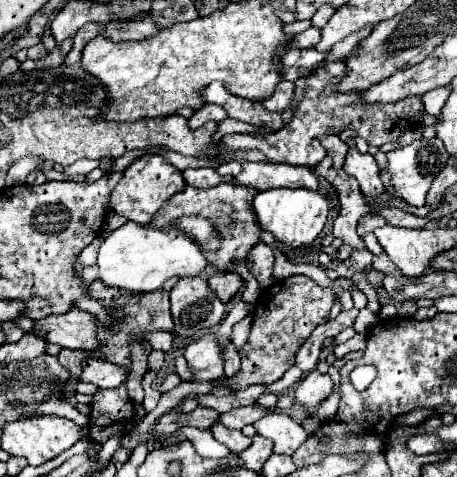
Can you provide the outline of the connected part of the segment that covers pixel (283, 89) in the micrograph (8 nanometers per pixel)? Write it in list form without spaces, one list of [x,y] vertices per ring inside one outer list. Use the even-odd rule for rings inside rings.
[[[282,81],[282,83],[276,87],[274,95],[268,97],[268,99],[264,99],[262,105],[264,105],[268,111],[280,111],[280,113],[290,111],[290,109],[292,109],[292,103],[294,103],[294,89],[296,89],[296,87],[294,87],[292,81]]]

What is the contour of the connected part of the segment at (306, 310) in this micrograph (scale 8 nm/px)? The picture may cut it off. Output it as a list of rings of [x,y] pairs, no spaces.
[[[294,275],[294,277],[288,277],[284,281],[278,281],[274,283],[272,287],[264,289],[256,307],[254,307],[254,323],[252,323],[252,331],[250,331],[250,337],[248,341],[238,349],[240,353],[240,359],[242,359],[242,365],[240,365],[240,373],[232,375],[228,379],[228,385],[236,391],[240,389],[246,389],[254,383],[274,383],[278,381],[292,365],[294,365],[294,355],[296,351],[302,347],[302,343],[310,337],[310,333],[320,325],[320,323],[326,323],[326,317],[334,305],[334,291],[328,289],[328,287],[320,287],[316,285],[310,277],[304,277],[304,275]]]

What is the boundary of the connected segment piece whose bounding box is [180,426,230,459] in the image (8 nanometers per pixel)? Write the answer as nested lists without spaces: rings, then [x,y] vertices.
[[[182,427],[181,432],[196,449],[196,452],[203,458],[219,457],[227,458],[230,454],[229,449],[214,439],[210,430],[200,430],[195,427]]]

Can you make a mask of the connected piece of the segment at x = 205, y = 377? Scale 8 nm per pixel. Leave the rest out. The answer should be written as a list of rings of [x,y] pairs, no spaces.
[[[204,335],[184,351],[188,367],[192,369],[192,381],[214,381],[224,375],[224,359],[216,343],[216,335]]]

